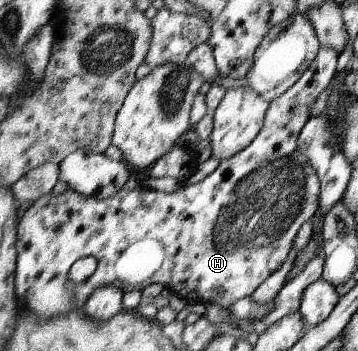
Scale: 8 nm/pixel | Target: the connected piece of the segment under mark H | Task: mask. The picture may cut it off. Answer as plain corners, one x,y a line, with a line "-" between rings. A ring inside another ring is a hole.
320,46
320,53
316,58
316,61
311,67
301,76
301,79
293,84
291,88
284,95
281,95
279,99
273,100
268,104
268,113
264,119
264,127
261,128
260,135
257,136
253,143
245,150
241,150
239,154
223,160
219,166
212,172
192,186
187,186
183,183
171,194
165,194
165,192
157,192
157,190
150,190
149,188
143,188
141,184
133,184
123,191
117,192
115,196
110,198
100,199
83,196
83,194
75,192
75,190
68,189
55,196
53,192
45,194
40,198
37,198
31,206
25,211
21,219
18,221
17,226
17,259
16,259
16,294
17,294
17,308
19,312
27,312
27,304
29,304
29,311
33,312
37,316
37,320
49,320
53,316
61,316
61,314
67,314
69,310
77,310
77,308
84,308
85,302
92,296
92,293
101,286
115,286
119,288
121,292
130,292
133,290
143,291
147,286
151,284
163,284
168,290
173,292
173,295
181,296
187,303
199,303
205,302
211,309
211,313
217,317
222,317
231,321
231,326
236,326
237,321
229,310
229,306
237,300
245,299
247,296
251,297
253,292
257,290
257,287
269,278
275,270
279,270
279,266
287,260
287,254
289,250
293,248
293,240
304,227
305,222
315,214
317,210
317,200
319,200
319,176
317,172
313,170
313,166
309,164
309,160
305,157
305,154
300,150
300,133
303,131
305,124
310,119
310,111
313,104
316,102
318,96
326,90
329,86
335,72
338,62
338,54
327,46
-
93,256
97,260
97,270
95,273
85,282
77,283
69,280
69,270
73,266
74,262
77,262
80,258

